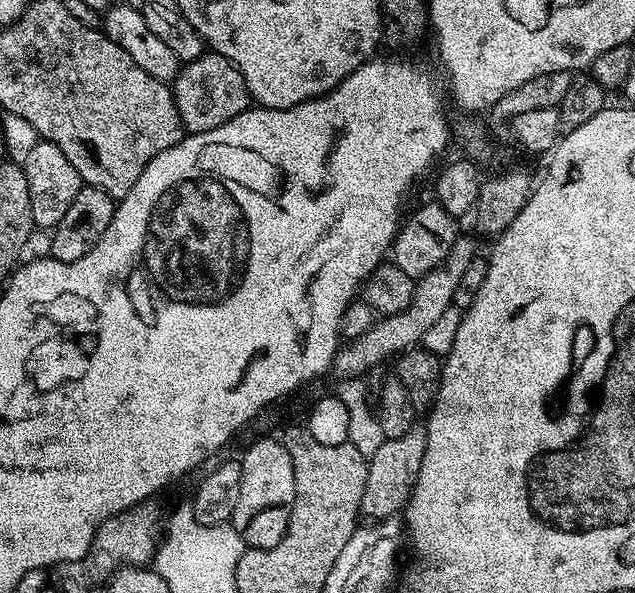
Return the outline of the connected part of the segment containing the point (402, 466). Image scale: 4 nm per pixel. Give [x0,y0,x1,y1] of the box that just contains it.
[360,426,427,522]

